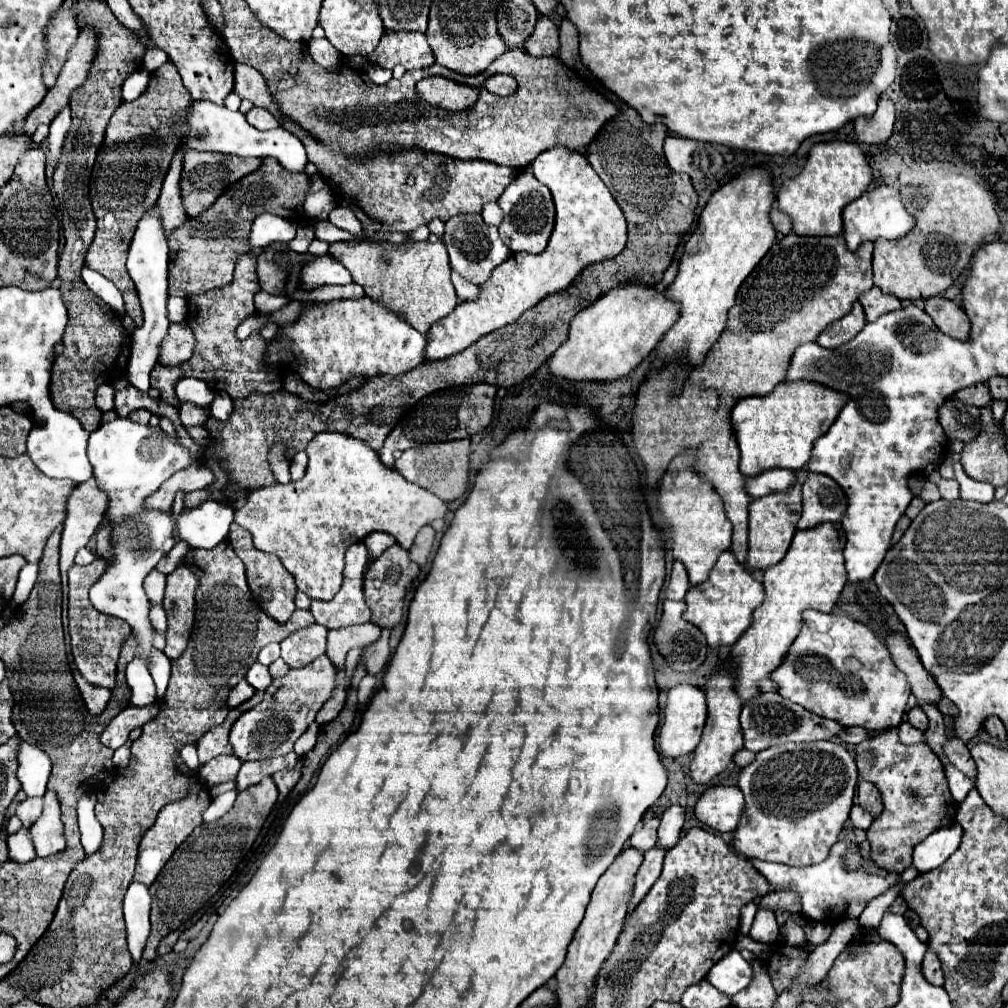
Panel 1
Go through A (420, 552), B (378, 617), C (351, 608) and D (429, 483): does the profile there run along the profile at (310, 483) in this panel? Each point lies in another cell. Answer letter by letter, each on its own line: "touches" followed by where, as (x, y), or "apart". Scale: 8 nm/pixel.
A: touches (416, 535)
B: touches (402, 546)
C: touches (341, 574)
D: touches (419, 485)

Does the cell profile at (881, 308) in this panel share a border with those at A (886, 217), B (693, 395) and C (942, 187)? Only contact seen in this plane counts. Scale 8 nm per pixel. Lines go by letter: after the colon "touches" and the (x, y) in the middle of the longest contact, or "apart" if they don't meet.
A: apart
B: touches (864, 292)
C: touches (887, 293)

